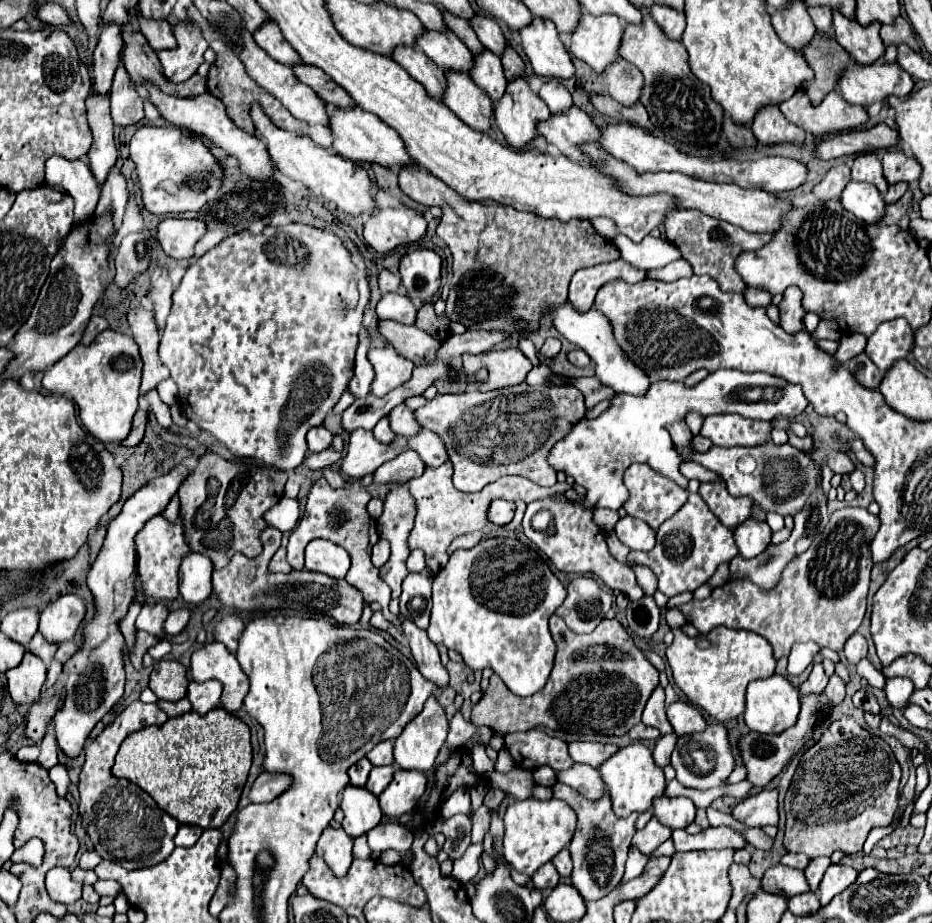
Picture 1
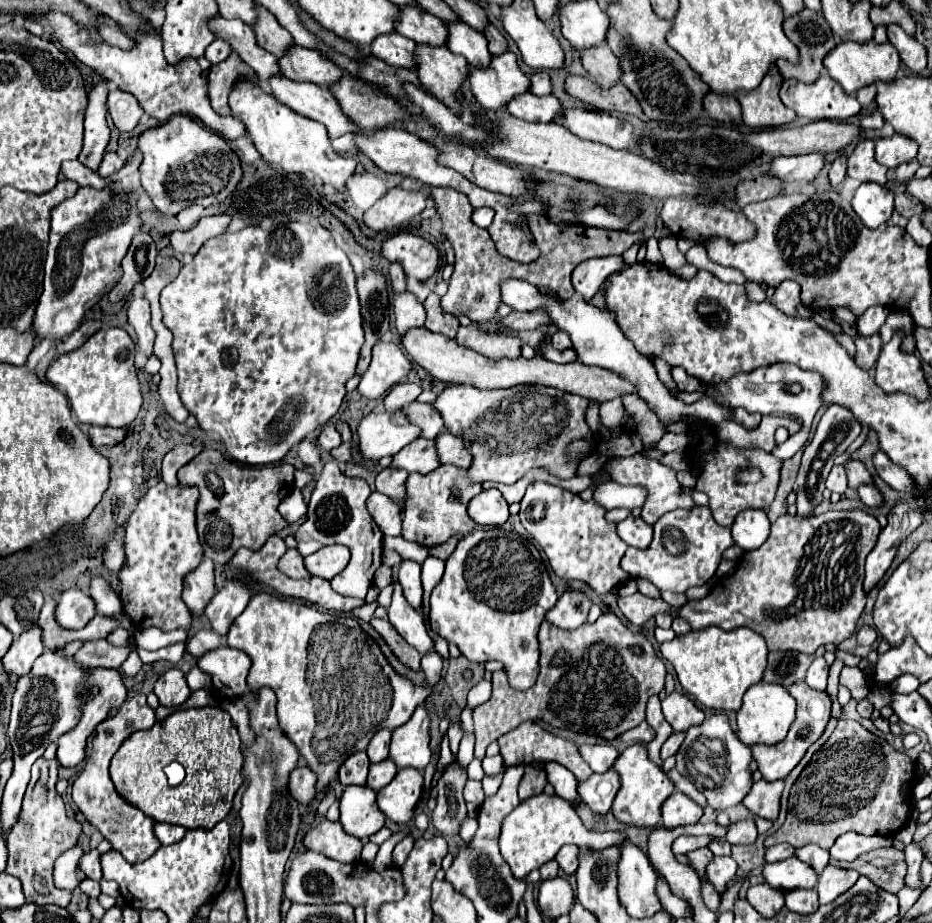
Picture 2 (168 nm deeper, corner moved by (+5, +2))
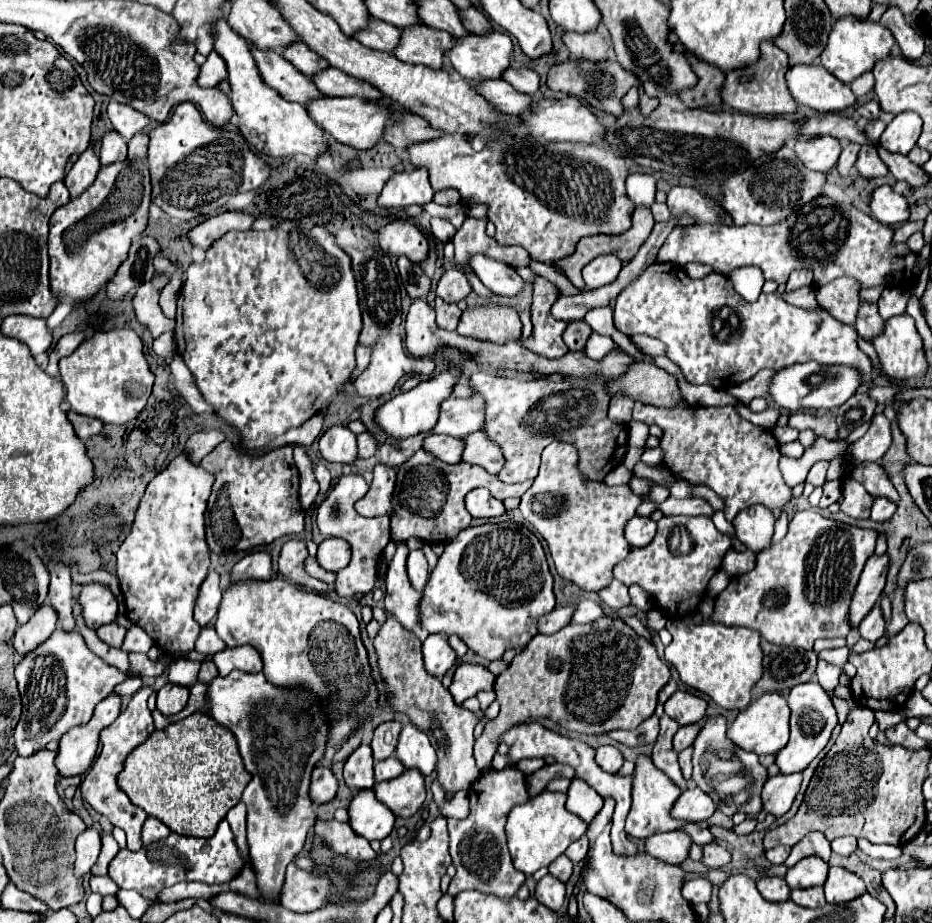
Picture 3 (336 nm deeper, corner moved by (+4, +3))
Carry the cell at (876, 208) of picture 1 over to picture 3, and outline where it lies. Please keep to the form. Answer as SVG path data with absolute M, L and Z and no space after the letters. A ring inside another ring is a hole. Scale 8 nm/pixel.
M879 186L873 190L869 208L871 208L873 218L887 226L903 224L909 218L909 204L905 196L895 194L889 186Z

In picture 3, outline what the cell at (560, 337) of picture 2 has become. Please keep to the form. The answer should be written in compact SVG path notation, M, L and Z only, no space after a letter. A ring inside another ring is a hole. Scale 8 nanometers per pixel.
M569 322L565 332L563 332L563 342L567 344L567 348L571 352L579 352L579 350L583 350L583 344L587 342L589 334L591 334L589 324L585 324L585 322Z

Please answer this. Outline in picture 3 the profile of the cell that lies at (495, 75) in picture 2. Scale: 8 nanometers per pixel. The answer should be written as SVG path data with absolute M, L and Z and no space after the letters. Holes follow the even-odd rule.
M497 30L489 32L487 36L469 34L463 40L455 40L453 50L447 52L453 68L471 84L503 78L511 56L511 38Z

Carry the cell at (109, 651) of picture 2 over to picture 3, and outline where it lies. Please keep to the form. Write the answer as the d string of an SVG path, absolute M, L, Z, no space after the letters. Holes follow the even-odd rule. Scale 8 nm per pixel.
M131 626L125 634L125 640L121 644L123 652L147 652L155 642L151 640L151 636L147 636L147 632L139 626Z

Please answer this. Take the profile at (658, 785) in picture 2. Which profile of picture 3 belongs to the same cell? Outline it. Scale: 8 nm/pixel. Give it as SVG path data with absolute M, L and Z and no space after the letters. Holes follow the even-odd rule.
M639 756L635 762L635 772L633 772L633 804L631 804L631 810L627 816L625 832L631 838L649 838L649 836L659 834L659 832L683 828L683 830L691 832L691 838L695 844L699 844L699 846L713 844L715 836L709 832L709 828L701 828L699 824L693 824L693 822L673 820L669 816L669 810L675 804L675 800L679 798L679 794L681 794L681 790L663 772L659 772L659 768L655 768L655 764L651 762L649 756Z

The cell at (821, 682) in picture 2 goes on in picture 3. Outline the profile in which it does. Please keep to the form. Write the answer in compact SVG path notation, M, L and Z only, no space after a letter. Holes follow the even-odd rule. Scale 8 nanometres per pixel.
M819 660L819 662L817 662L815 678L817 678L817 682L821 684L821 688L823 688L823 690L833 692L833 690L835 690L835 686L839 684L839 672L841 672L841 668L831 666L831 664L829 664L829 662L825 662L825 660Z

